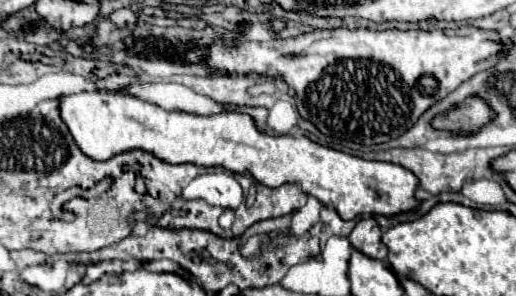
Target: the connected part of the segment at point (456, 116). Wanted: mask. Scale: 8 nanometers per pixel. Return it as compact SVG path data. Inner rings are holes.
M467 99L461 107L457 107L455 111L447 113L447 117L435 117L433 119L433 127L435 129L445 129L445 131L453 131L453 129L463 129L467 133L477 131L481 125L485 125L489 119L493 117L491 109L485 105L485 101L481 99Z

